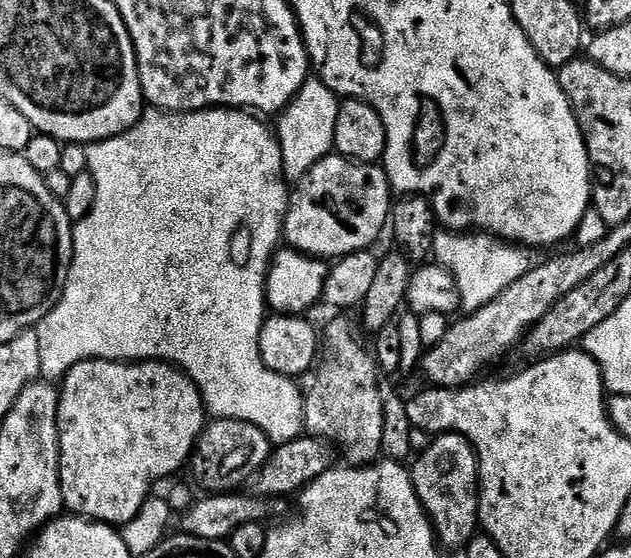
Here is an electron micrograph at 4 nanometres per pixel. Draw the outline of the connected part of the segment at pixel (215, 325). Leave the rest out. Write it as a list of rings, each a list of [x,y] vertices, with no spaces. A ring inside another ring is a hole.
[[[150,108],[135,126],[128,128],[128,132],[86,146],[88,173],[96,180],[96,204],[90,215],[74,226],[74,259],[66,287],[56,308],[48,312],[48,316],[44,316],[36,327],[40,340],[40,375],[45,381],[61,383],[73,366],[96,358],[102,358],[105,362],[164,362],[177,366],[198,385],[202,403],[214,418],[231,418],[256,424],[256,428],[260,428],[260,432],[264,432],[274,446],[283,446],[303,437],[306,425],[303,387],[298,387],[299,383],[293,378],[272,372],[272,368],[268,368],[260,356],[260,328],[268,317],[266,273],[284,238],[286,209],[290,206],[292,193],[286,181],[278,135],[261,121],[265,122],[261,117],[237,108],[191,110],[184,114]]]

